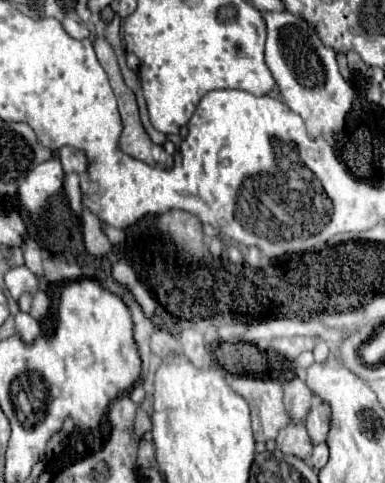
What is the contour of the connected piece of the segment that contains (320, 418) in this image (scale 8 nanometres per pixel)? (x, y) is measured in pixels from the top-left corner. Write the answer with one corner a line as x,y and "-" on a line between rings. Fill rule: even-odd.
317,402
307,418
305,418
305,428
309,432
309,438
311,438
311,444
321,444
327,440
327,434
329,434
329,416
331,416
331,408
323,402

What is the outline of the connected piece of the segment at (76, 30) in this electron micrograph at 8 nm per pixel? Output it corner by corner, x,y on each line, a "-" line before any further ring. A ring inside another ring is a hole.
65,18
65,20
63,20
63,26
65,26
67,34
73,36
73,38
77,38
77,40
91,36
91,32
89,32
81,22
75,22
75,20
71,20
71,18

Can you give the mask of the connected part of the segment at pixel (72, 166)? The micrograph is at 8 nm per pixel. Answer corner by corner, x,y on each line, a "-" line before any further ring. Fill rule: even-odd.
59,148
59,160
65,172
75,172
75,174
85,174
87,170
87,158
81,150
77,148

